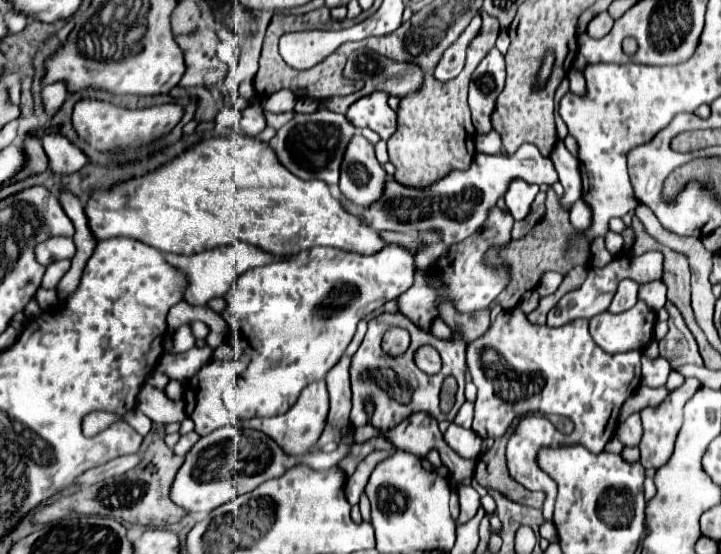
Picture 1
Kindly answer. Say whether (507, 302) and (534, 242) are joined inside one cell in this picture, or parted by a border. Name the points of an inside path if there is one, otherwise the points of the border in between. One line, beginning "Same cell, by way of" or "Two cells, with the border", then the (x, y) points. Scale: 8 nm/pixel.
Same cell, by way of (514, 298)

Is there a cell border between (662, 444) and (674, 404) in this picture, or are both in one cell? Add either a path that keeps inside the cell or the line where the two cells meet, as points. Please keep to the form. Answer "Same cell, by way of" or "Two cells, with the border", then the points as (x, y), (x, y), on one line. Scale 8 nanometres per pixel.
Same cell, by way of (672, 425)

